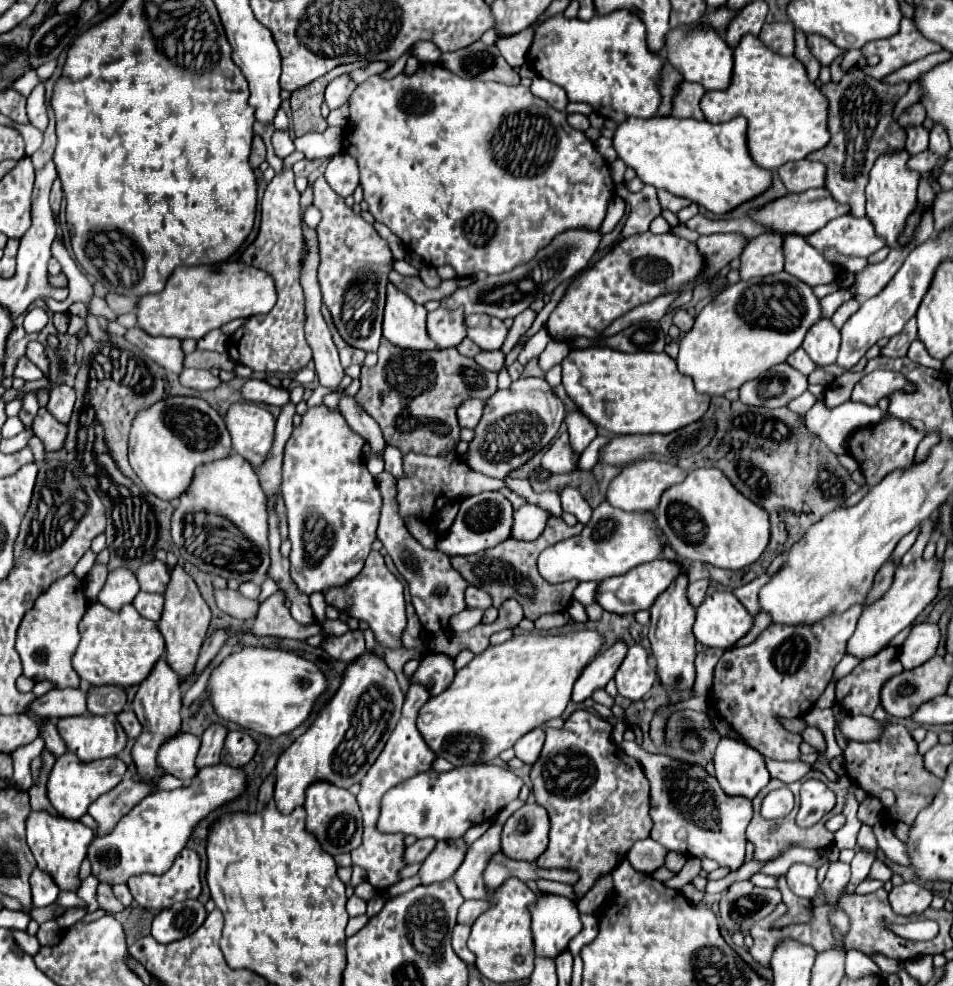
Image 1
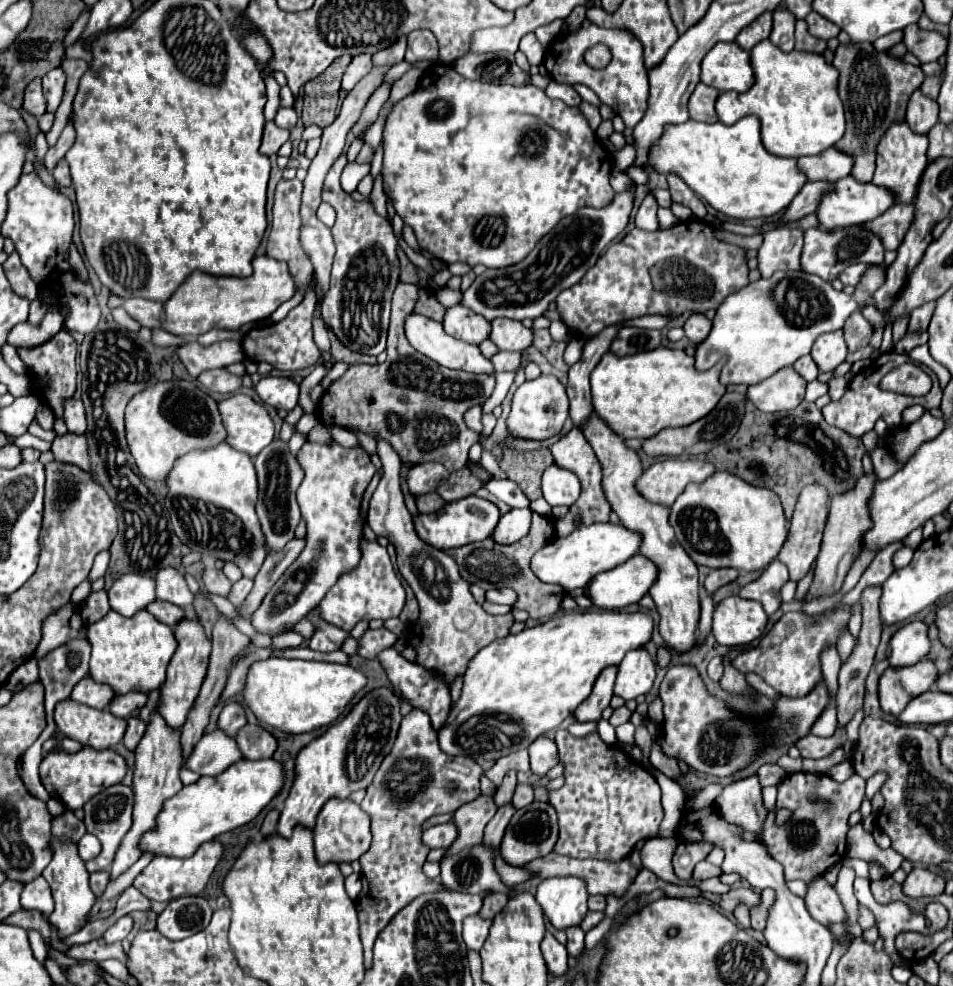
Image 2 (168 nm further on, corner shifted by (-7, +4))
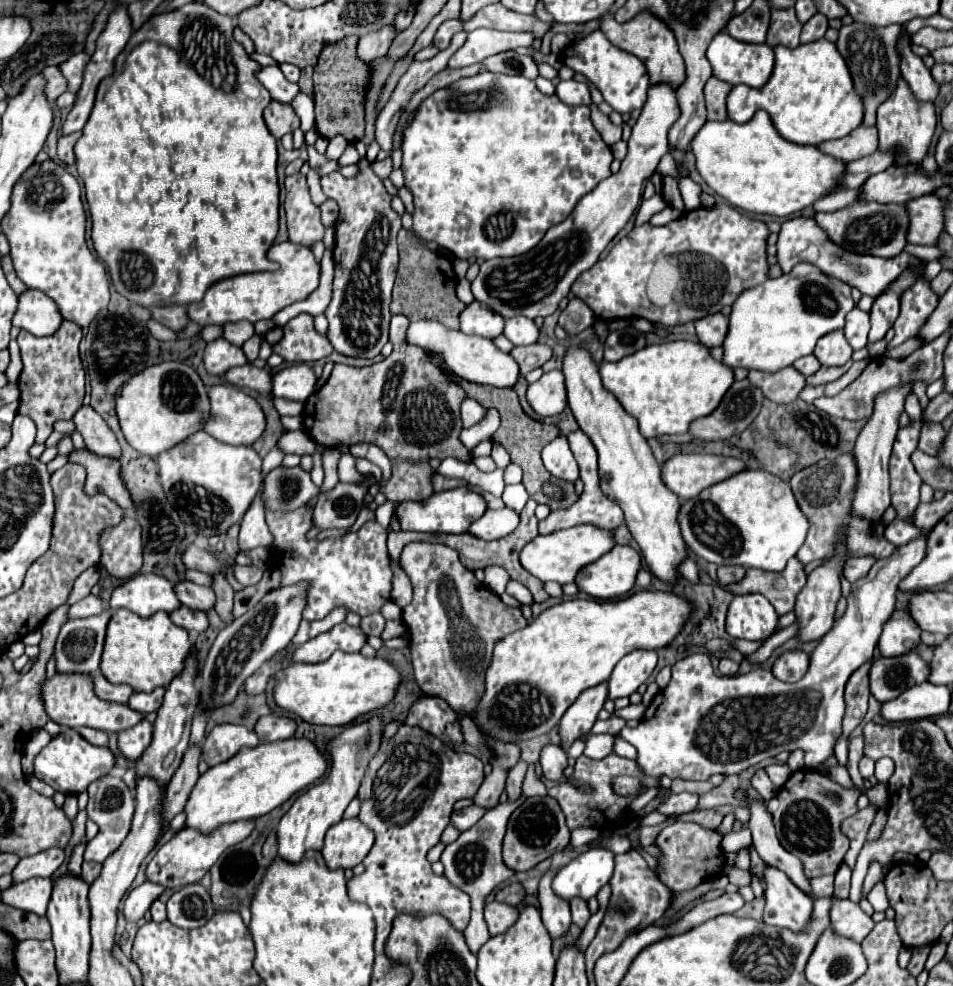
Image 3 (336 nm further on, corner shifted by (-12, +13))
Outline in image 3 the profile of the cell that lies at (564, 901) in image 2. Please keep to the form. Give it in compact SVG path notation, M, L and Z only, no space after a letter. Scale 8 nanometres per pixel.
M589 849L577 855L569 865L561 867L551 881L551 887L565 901L575 897L589 901L609 881L611 873L613 853L605 849Z

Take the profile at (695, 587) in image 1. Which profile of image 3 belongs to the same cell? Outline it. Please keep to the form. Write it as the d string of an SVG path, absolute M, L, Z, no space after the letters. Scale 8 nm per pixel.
M719 567L717 577L719 577L719 585L731 585L745 577L745 569L743 567Z

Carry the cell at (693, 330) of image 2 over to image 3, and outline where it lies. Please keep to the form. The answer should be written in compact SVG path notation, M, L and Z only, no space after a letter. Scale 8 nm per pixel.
M713 313L695 321L697 337L705 347L719 347L727 333L729 319L723 313Z

